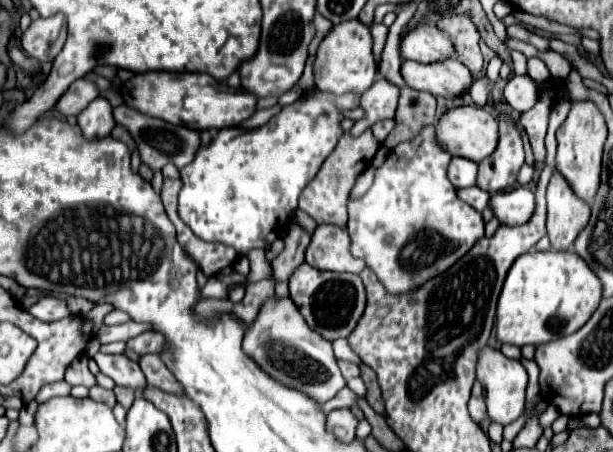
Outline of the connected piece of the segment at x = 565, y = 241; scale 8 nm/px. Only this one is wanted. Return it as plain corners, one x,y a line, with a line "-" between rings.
553,172
547,186
547,234
553,250
571,250
579,232
587,226
589,206
581,200
567,180

